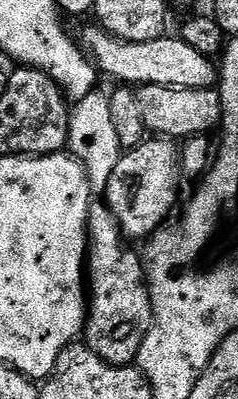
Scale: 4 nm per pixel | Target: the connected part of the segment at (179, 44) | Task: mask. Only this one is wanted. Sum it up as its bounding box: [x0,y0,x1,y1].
[79,23,219,89]

